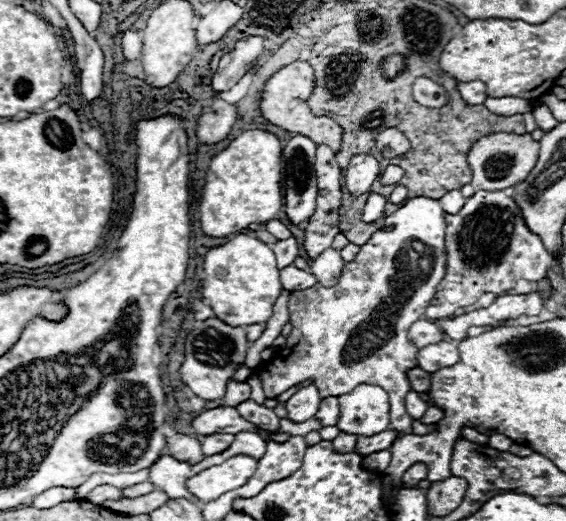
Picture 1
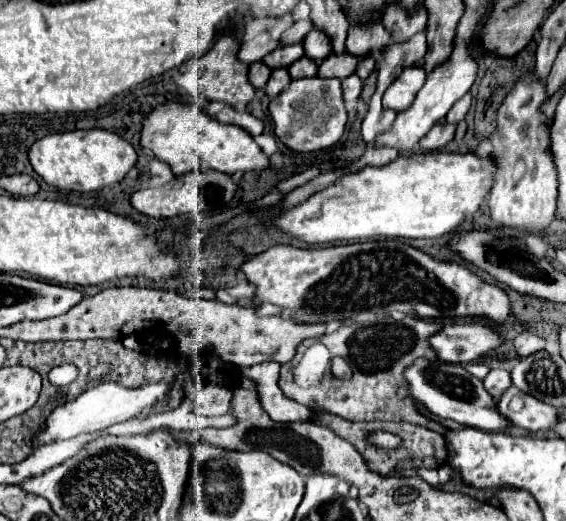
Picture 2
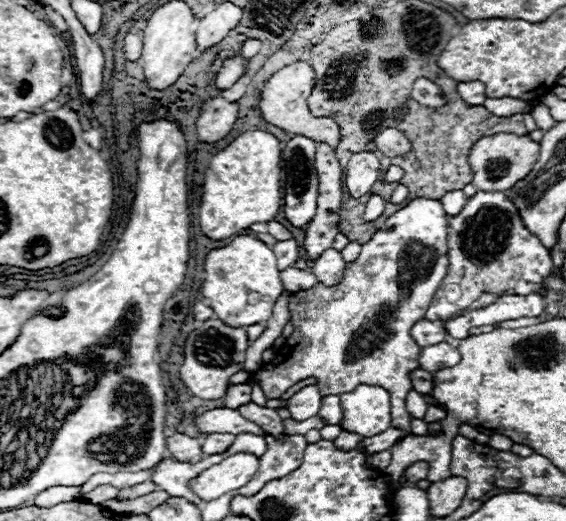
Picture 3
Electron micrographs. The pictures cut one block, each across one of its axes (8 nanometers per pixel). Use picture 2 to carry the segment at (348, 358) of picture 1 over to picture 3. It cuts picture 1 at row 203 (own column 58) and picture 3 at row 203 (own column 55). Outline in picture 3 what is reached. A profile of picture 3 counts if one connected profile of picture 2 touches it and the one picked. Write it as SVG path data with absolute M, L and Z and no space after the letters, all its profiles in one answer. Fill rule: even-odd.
M416 198L406 208L392 214L386 220L386 226L362 246L360 256L354 262L346 264L344 278L340 284L324 286L318 282L314 288L306 292L290 294L290 314L292 314L294 332L292 336L286 338L288 352L276 354L276 358L270 364L264 364L260 370L252 374L252 378L260 384L264 396L268 400L280 398L290 386L306 378L316 378L320 382L322 396L344 394L360 384L376 384L388 390L392 396L392 426L410 430L410 414L406 412L404 400L406 400L406 394L412 390L410 374L416 368L420 368L418 356L422 352L422 348L412 340L410 330L416 322L424 318L440 282L448 274L448 246L446 246L448 238L446 236L448 236L448 222L446 222L446 212L440 200ZM416 260L420 260L420 268L416 270L406 264L406 262L414 264Z

